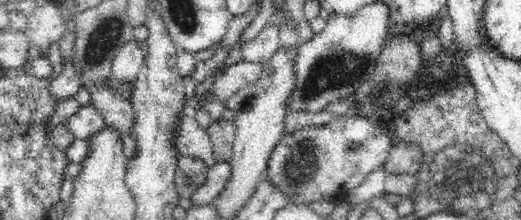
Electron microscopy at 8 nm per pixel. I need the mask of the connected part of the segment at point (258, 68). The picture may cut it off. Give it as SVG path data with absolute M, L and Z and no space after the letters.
M243 60L231 65L224 70L223 75L214 80L210 94L202 96L199 101L199 109L201 109L203 98L210 98L212 95L216 95L219 100L226 102L238 90L244 89L244 86L259 80L262 70L264 70L264 63L261 62Z

